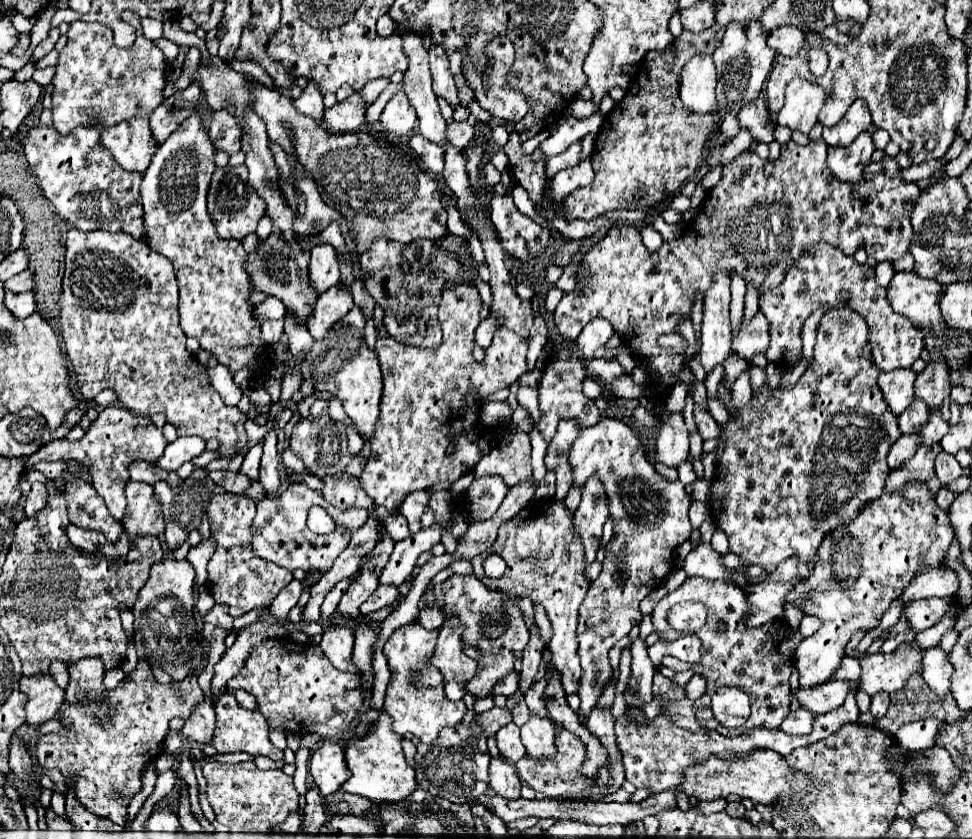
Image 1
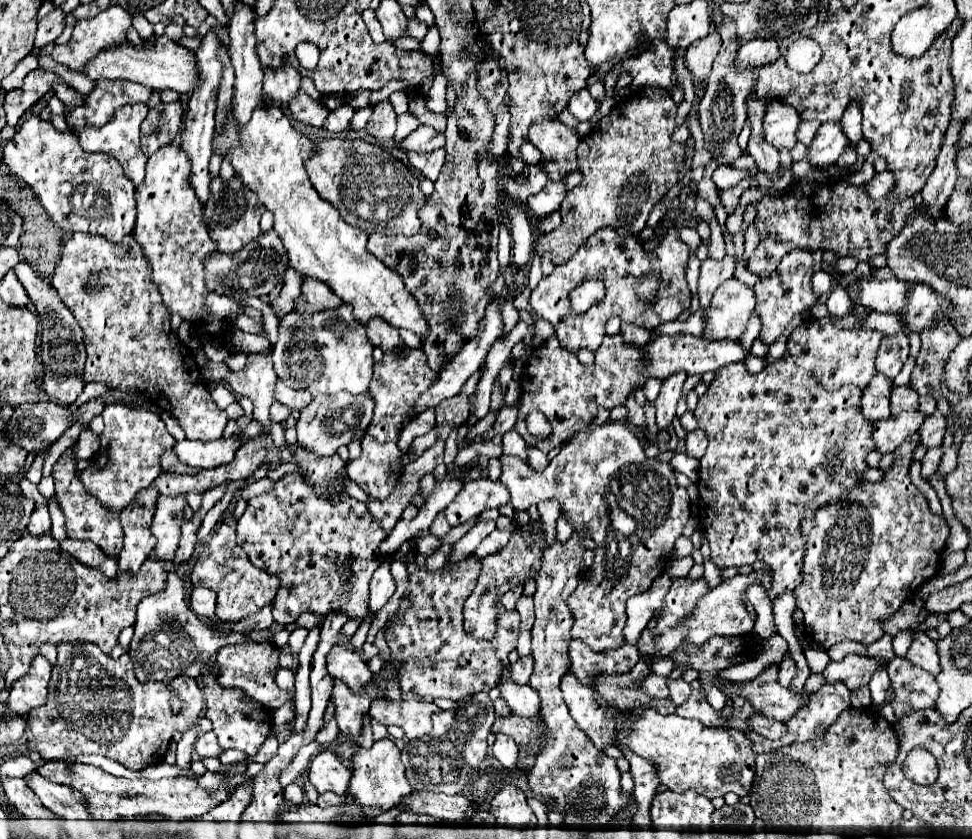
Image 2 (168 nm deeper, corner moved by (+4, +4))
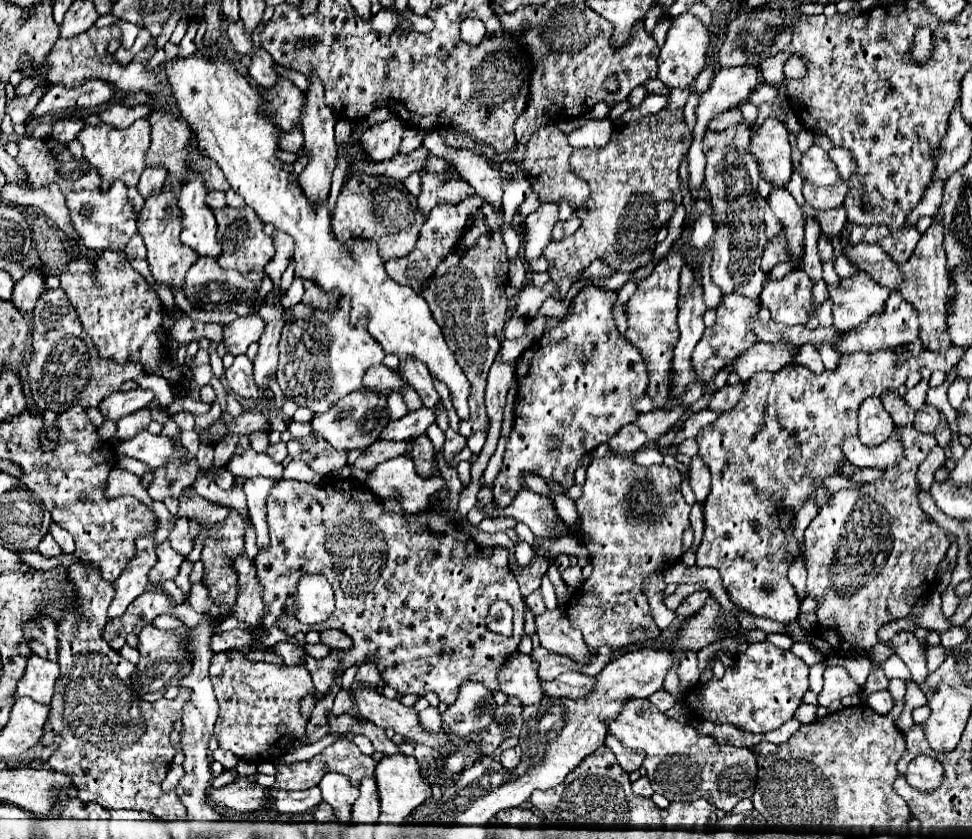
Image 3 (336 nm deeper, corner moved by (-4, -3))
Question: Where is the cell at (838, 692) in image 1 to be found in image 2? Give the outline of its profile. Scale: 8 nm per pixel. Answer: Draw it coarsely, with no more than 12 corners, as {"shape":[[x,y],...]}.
{"shape":[[779,666],[736,683],[758,713],[788,721],[810,699],[778,683]]}

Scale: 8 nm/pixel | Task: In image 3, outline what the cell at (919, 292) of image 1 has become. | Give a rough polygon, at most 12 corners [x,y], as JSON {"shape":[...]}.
{"shape":[[864,272],[828,286],[834,326],[856,328],[882,312],[888,288]]}

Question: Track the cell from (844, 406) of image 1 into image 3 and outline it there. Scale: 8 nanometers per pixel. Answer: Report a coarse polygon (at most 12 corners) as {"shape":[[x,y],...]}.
{"shape":[[910,356],[760,372],[698,432],[712,474],[696,562],[782,624],[792,526],[846,460],[862,400]]}

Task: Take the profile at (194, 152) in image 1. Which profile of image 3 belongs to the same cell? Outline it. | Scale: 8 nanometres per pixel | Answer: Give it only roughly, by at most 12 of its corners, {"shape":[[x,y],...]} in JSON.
{"shape":[[170,188],[152,194],[138,218],[152,276],[182,288],[198,260],[178,234]]}

